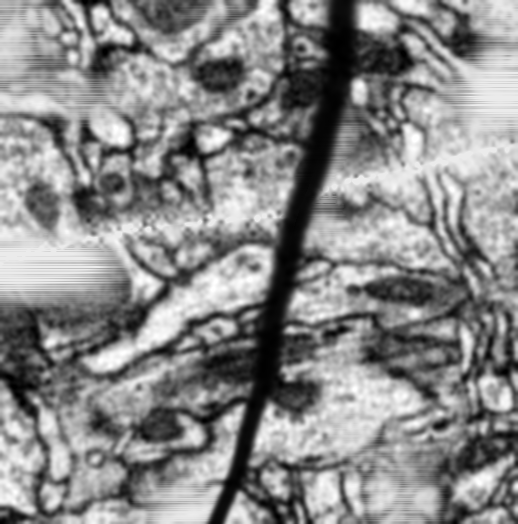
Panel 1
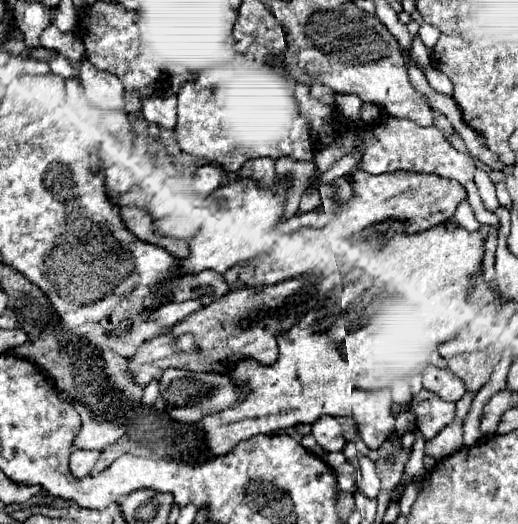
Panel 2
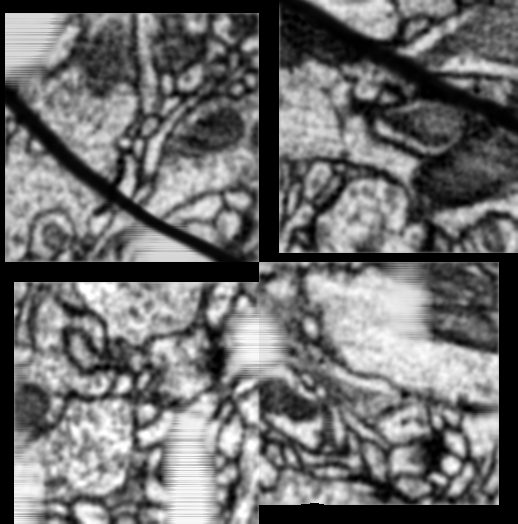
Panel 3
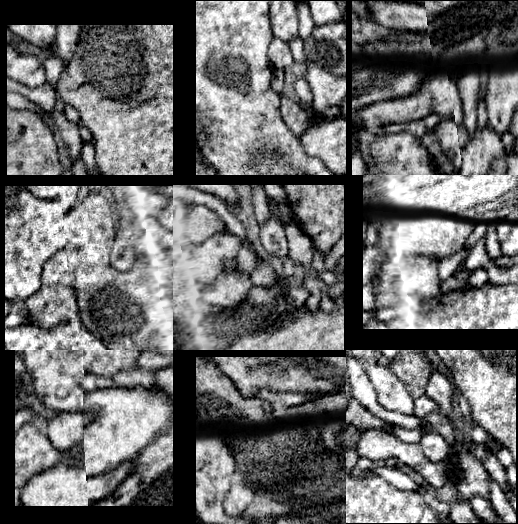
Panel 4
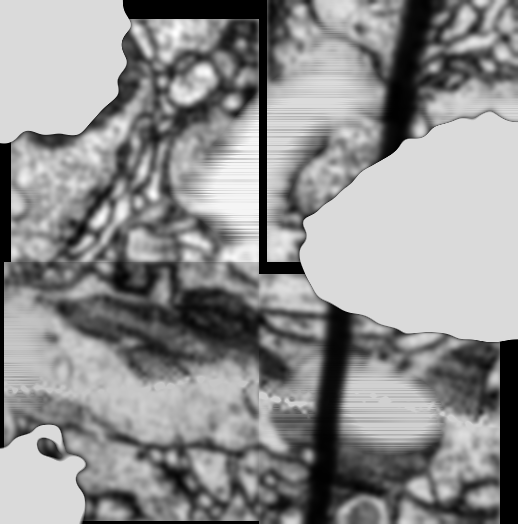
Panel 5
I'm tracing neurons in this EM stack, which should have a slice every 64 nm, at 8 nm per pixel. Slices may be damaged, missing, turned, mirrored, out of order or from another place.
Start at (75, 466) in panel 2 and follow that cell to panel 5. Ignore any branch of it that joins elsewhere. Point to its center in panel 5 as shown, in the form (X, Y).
(419, 487)

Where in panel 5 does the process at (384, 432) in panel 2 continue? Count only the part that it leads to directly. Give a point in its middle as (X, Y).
(208, 467)

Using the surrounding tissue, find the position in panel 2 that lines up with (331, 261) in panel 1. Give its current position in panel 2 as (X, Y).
(352, 175)

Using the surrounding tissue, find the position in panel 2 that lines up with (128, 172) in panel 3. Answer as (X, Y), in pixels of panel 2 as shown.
(422, 62)

